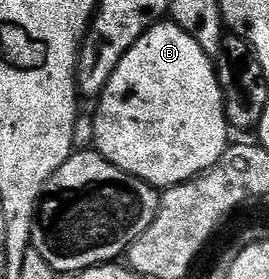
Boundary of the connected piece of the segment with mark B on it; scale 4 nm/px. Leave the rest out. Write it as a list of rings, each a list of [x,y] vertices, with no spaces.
[[[169,19],[154,23],[129,48],[101,90],[97,103],[93,119],[93,145],[96,152],[115,167],[143,179],[161,191],[173,185],[181,185],[213,168],[231,144],[229,120],[225,117],[225,92],[221,90],[217,78],[214,58],[205,53],[203,47],[199,47],[199,43],[187,35],[187,31]]]

